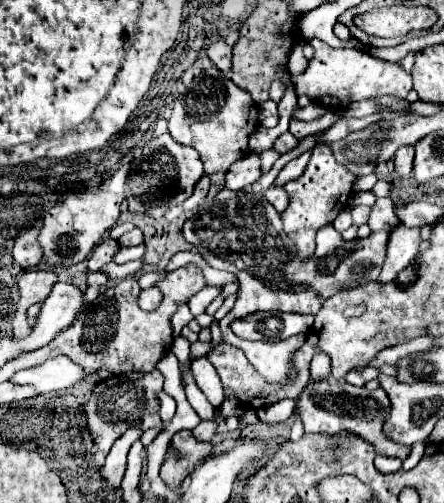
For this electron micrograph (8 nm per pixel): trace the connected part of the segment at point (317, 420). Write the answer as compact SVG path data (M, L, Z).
M324 379L308 383L296 401L296 413L304 425L304 433L338 435L340 431L352 431L372 443L376 447L376 453L404 459L408 457L408 447L384 439L384 433L380 431L380 425L388 417L388 407L388 395L382 389L368 391L366 387L354 387L350 383L330 383Z

